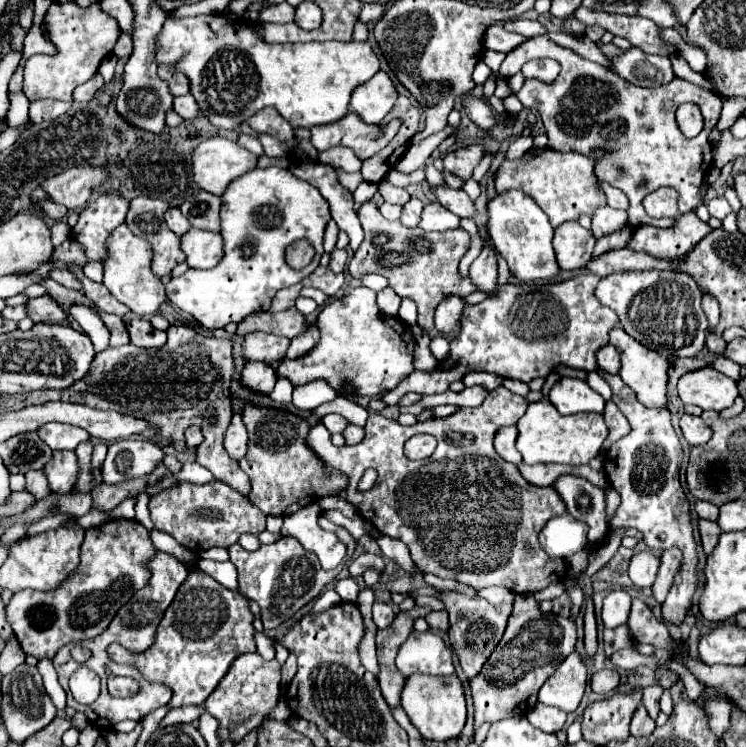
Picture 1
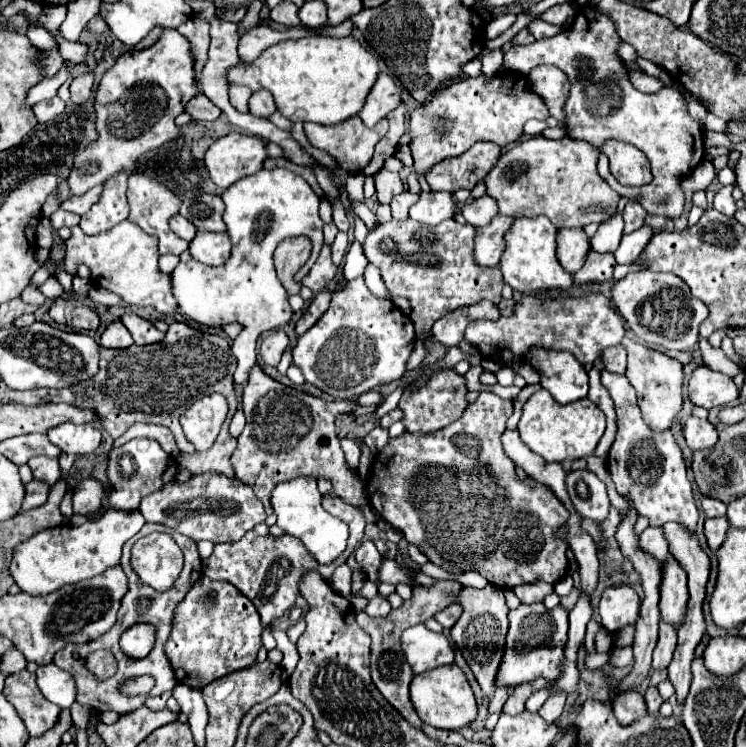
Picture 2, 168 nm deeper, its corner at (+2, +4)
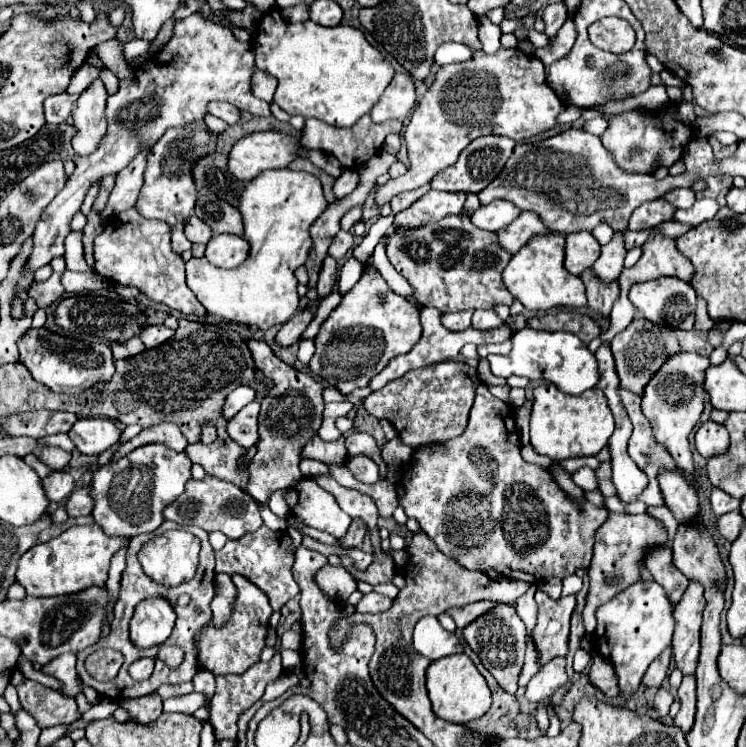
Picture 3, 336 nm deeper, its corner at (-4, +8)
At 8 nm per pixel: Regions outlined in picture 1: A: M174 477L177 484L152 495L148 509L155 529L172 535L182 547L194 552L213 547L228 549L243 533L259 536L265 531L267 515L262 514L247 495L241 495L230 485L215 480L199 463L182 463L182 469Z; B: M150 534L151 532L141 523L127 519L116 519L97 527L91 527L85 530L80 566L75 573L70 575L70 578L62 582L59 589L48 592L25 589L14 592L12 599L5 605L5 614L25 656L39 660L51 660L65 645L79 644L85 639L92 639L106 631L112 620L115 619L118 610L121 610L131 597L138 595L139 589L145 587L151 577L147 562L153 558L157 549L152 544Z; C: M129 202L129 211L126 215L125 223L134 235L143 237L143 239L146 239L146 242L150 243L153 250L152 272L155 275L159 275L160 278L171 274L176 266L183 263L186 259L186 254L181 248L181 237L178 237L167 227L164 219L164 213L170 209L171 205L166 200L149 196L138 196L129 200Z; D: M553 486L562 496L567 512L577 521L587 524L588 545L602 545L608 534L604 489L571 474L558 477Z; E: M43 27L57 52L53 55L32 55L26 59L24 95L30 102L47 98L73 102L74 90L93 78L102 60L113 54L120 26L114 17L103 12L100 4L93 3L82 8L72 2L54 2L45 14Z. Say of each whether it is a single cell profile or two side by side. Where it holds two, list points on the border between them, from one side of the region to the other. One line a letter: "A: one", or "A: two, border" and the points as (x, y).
A: two, border (214, 480), (203, 484), (185, 481), (177, 484)
B: one
C: one
D: one
E: one

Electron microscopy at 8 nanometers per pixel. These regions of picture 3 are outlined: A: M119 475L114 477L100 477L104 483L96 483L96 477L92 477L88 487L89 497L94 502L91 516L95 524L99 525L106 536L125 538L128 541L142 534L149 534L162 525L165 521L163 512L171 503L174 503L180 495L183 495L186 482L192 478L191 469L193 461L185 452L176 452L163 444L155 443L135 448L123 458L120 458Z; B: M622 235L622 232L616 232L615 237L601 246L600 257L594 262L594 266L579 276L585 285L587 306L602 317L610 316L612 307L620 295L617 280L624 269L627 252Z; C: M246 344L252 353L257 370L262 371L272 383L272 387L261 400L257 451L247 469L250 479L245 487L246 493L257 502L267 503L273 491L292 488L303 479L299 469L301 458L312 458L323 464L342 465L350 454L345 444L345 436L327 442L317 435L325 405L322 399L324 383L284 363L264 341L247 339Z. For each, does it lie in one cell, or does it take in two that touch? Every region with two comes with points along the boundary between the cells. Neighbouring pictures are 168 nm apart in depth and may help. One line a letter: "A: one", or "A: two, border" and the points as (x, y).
A: one
B: two, border (591, 270), (602, 282), (607, 284), (617, 281)
C: two, border (316, 434), (299, 450), (301, 457)

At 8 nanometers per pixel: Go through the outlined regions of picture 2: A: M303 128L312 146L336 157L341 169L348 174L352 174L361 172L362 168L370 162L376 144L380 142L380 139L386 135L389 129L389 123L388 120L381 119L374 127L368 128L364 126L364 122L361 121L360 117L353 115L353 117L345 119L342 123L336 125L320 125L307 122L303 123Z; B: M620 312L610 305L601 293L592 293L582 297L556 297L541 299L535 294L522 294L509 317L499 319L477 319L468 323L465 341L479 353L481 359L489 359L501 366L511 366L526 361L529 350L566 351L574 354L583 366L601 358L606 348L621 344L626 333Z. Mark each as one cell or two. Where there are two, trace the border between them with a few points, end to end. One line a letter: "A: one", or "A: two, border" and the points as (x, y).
A: one
B: one

